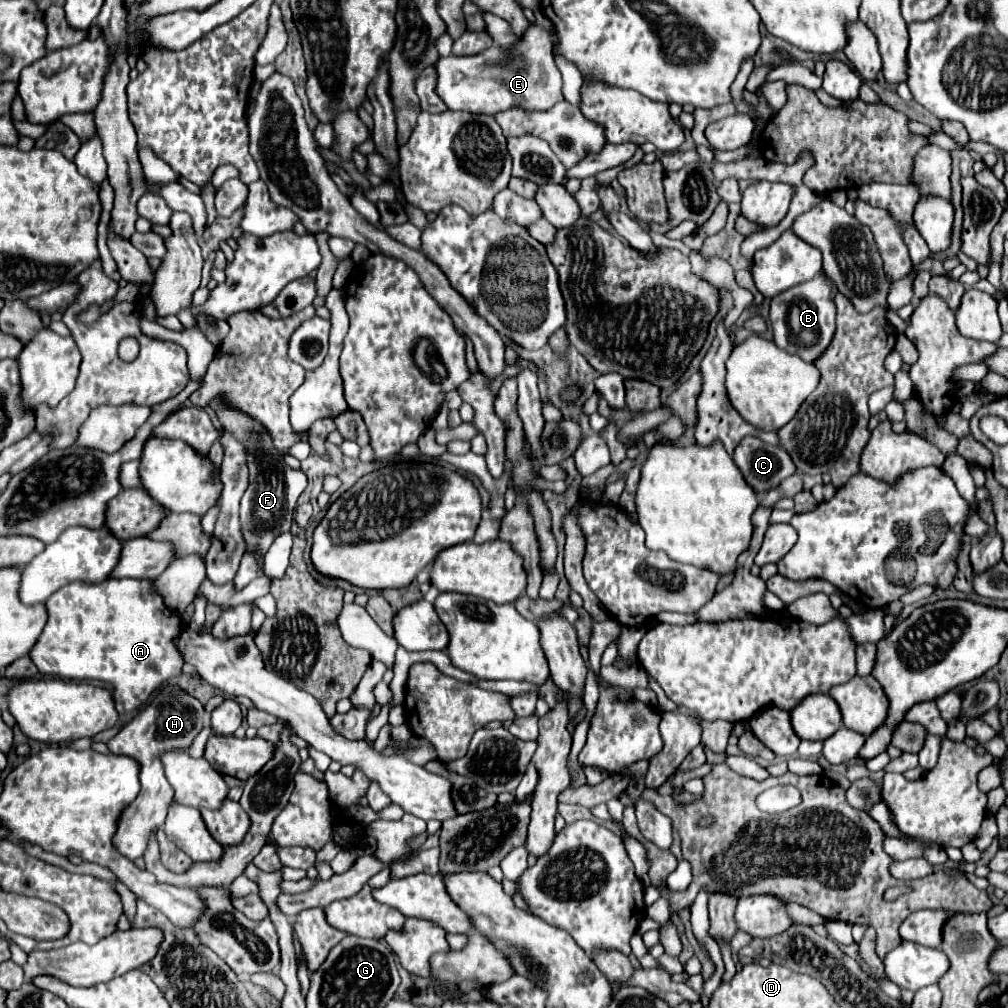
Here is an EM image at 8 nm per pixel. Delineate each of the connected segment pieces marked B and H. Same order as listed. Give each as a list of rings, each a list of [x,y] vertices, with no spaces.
[[[819,273],[817,277],[813,277],[813,281],[799,283],[797,287],[791,287],[789,291],[775,295],[771,299],[769,309],[775,345],[793,355],[799,355],[807,363],[815,363],[817,357],[821,357],[829,347],[835,333],[835,303],[833,303],[835,293],[837,293],[835,283],[823,273]]]
[[[159,691],[159,695],[153,699],[153,703],[149,707],[145,707],[131,723],[127,723],[107,743],[111,753],[131,757],[139,763],[141,791],[139,791],[137,799],[121,811],[117,831],[113,835],[113,847],[129,861],[143,857],[151,835],[165,823],[167,805],[173,801],[173,787],[169,787],[169,781],[165,779],[159,757],[165,751],[191,747],[195,735],[203,727],[205,727],[205,709],[203,709],[201,701],[197,701],[195,697],[191,697],[183,691]]]

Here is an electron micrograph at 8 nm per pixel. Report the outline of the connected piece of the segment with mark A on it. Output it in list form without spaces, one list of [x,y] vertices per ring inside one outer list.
[[[107,577],[101,583],[69,583],[47,599],[49,619],[47,625],[31,649],[31,659],[41,673],[53,673],[63,679],[79,681],[103,681],[111,683],[115,691],[115,703],[119,713],[131,713],[139,709],[155,689],[181,673],[185,665],[183,655],[177,651],[177,639],[183,631],[183,619],[169,611],[157,587],[149,579],[115,579]]]

